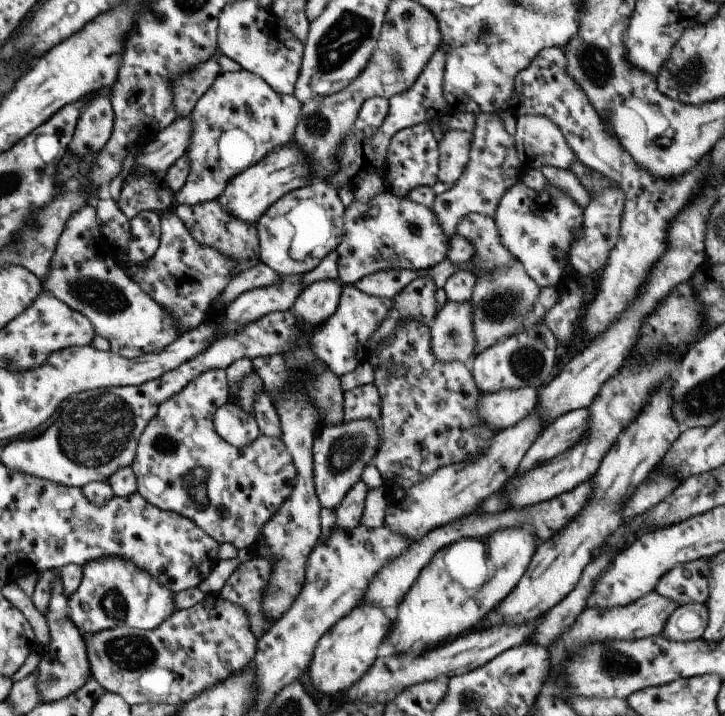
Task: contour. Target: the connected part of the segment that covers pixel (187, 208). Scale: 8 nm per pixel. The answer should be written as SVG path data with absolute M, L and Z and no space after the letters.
M217 199L198 205L178 205L171 212L186 226L187 232L195 239L195 242L201 246L215 249L226 259L234 260L234 269L230 270L231 278L241 271L259 264L260 254L257 250L258 238L255 224L244 223L238 218L228 215Z

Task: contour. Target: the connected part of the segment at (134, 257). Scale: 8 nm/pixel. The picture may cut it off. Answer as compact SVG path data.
M141 211L130 219L126 254L135 265L147 262L159 246L160 218L155 211Z

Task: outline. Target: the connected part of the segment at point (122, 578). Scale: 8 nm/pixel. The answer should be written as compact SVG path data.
M101 557L82 567L79 586L70 594L67 612L83 640L87 635L125 624L141 629L154 629L173 614L173 595L147 571L121 557Z

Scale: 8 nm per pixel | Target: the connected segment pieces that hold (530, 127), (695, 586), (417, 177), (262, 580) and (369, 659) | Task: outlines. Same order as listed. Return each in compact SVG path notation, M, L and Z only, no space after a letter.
M519 115L512 135L519 158L524 160L523 172L542 165L569 169L576 160L575 153L564 141L559 127L546 116Z
M695 559L670 568L654 588L662 597L676 602L676 606L701 603L707 600L709 570L707 560Z
M421 123L396 132L391 137L386 152L386 173L382 177L385 192L403 199L415 187L432 187L436 181L438 158L437 140L429 125Z
M255 556L240 562L224 580L219 596L227 602L240 606L248 615L254 637L259 638L271 622L264 618L260 600L270 573L270 561Z
M363 605L351 609L340 618L322 637L313 651L311 664L307 668L309 682L319 694L332 696L355 684L373 664L375 651L391 624L379 607Z

